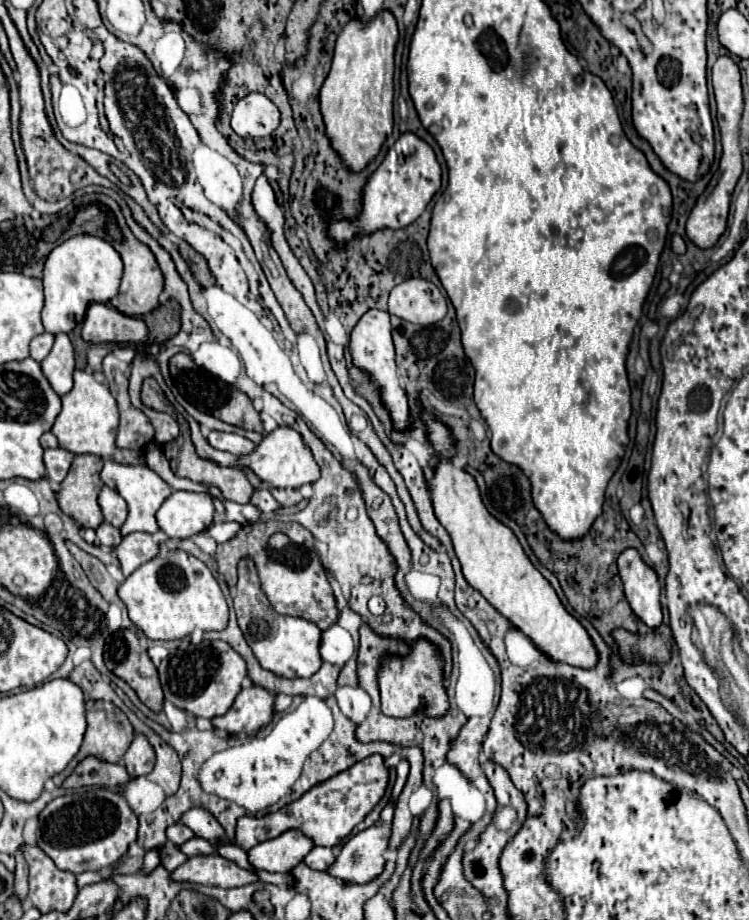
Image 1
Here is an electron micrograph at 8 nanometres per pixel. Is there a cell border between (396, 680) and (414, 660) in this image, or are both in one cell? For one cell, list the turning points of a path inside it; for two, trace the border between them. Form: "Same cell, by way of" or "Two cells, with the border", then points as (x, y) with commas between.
Same cell, by way of (409, 674)

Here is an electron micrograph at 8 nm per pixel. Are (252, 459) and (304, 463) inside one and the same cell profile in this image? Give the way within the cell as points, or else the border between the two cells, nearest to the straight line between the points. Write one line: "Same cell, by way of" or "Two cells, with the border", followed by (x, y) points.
Same cell, by way of (285, 467), (296, 463)

